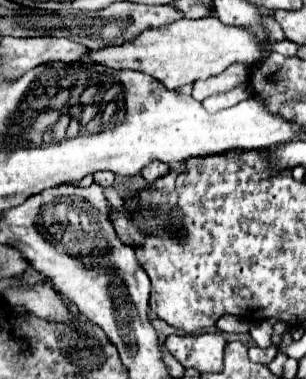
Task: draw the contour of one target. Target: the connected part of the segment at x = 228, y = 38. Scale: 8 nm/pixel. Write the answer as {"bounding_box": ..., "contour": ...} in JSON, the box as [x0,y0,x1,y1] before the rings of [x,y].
{"bounding_box":[86,16,264,88],"contour":[[[206,16],[200,20],[182,18],[168,28],[144,30],[140,36],[136,36],[136,40],[128,40],[120,46],[106,46],[104,50],[96,50],[86,58],[112,70],[138,70],[150,74],[166,88],[182,88],[186,84],[194,84],[196,80],[218,76],[234,62],[258,64],[262,48],[264,46],[258,44],[254,34],[246,28],[226,26],[216,16]]]}

